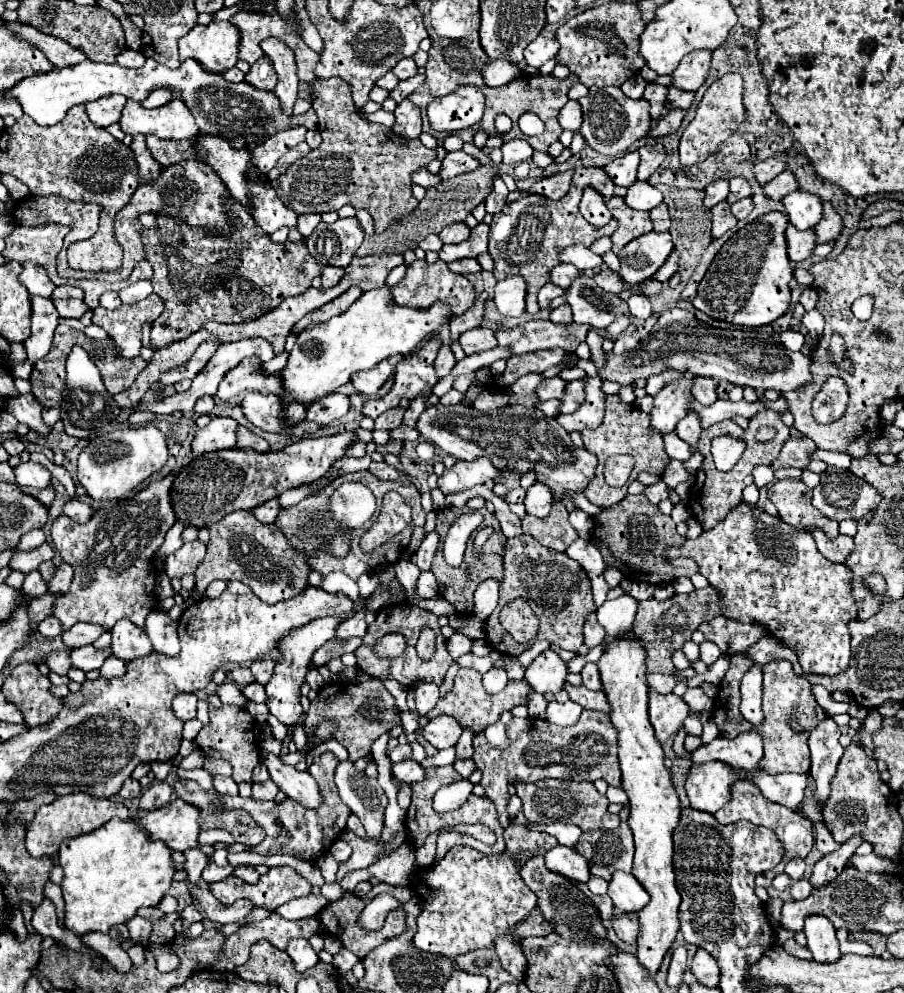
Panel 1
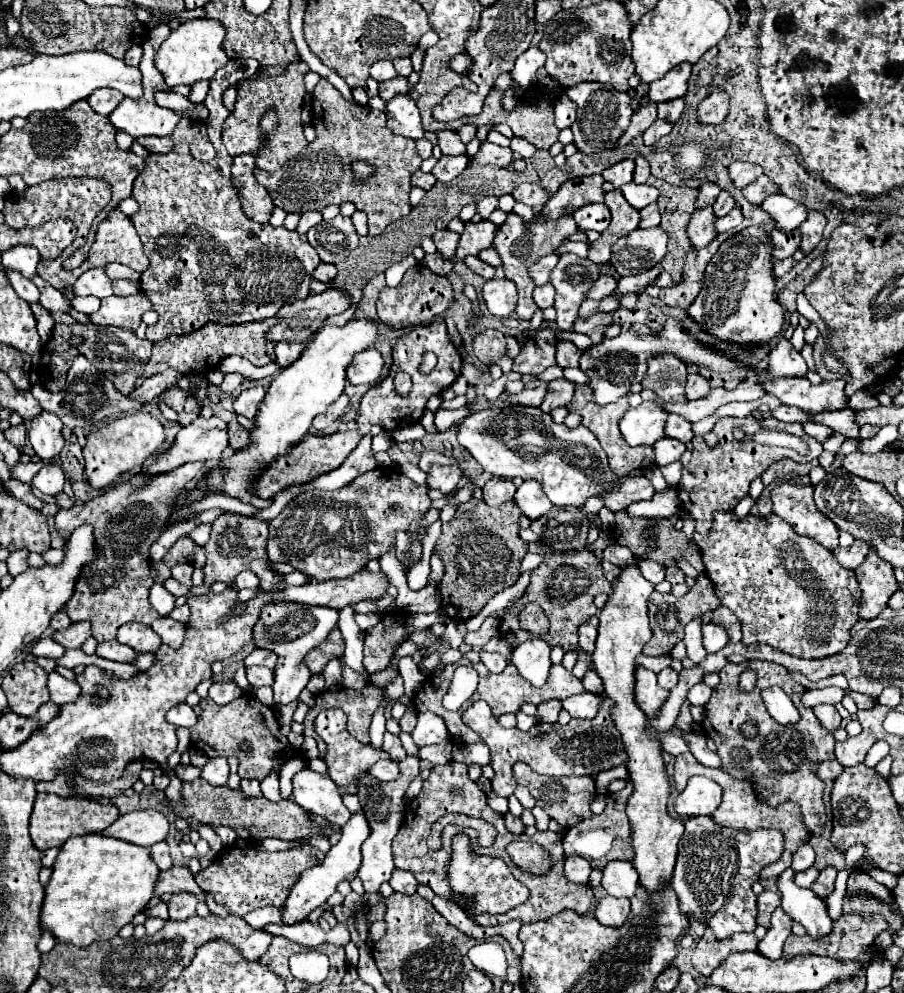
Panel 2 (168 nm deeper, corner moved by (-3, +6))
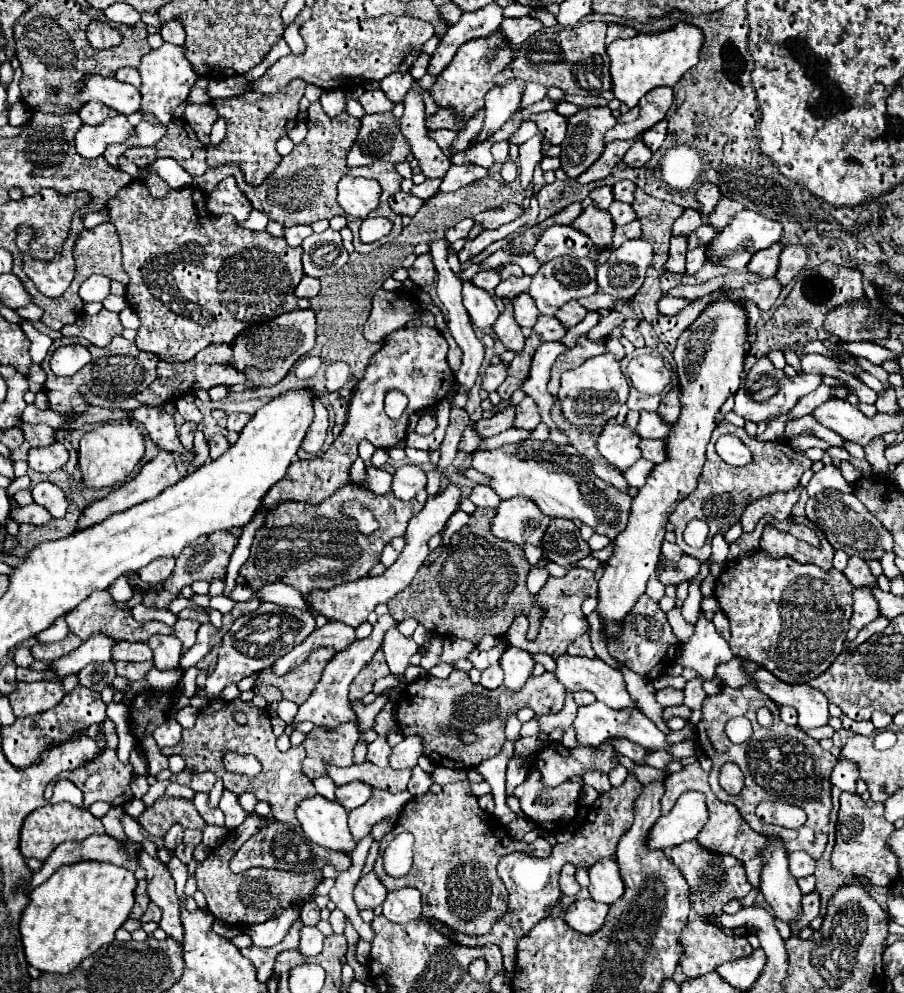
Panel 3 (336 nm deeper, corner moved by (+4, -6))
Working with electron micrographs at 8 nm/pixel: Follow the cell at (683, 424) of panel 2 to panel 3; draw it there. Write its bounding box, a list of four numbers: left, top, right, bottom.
[640,439,668,463]

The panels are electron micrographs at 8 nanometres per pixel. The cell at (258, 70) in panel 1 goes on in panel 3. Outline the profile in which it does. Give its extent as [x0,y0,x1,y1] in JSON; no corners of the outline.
[208,79,306,185]

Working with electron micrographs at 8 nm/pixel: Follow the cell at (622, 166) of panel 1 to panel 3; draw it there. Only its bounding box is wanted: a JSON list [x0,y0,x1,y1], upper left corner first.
[590,185,614,209]

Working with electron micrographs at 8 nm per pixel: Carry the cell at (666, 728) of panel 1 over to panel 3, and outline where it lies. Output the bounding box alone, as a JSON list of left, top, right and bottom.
[556,655,638,711]

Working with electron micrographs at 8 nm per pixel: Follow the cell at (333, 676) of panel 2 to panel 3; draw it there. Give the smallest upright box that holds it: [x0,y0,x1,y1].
[296,613,398,729]

